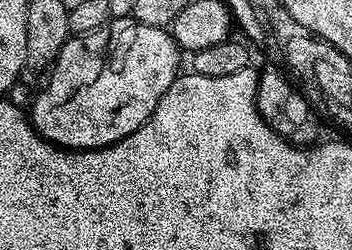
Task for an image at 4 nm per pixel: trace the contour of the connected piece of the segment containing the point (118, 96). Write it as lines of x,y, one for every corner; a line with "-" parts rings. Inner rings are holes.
134,17
111,19
104,27
98,27
95,31
90,31
84,35
71,35
49,68
51,76
47,79
47,88
36,97
35,104
29,107
29,118
35,129
35,134
54,143
56,147
62,147
68,151
96,151
121,141
129,133
133,133
137,129
141,129
141,125
145,125
147,118
157,109
157,101
161,101
161,97
165,97
169,85
173,85
173,81
179,78
181,74
179,55
181,56
181,48
176,45
175,38
168,28
141,25

